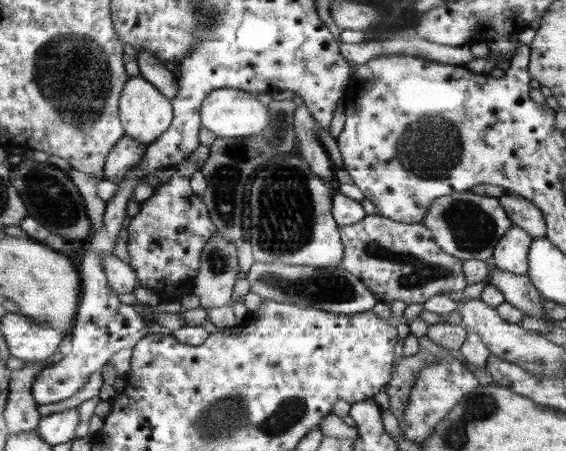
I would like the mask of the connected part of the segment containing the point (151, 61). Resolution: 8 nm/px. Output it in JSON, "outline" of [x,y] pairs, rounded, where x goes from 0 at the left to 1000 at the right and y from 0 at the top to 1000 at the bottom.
{"outline":[[[246,109],[242,113],[242,142],[253,166],[265,184],[270,184],[297,220],[309,217],[314,206],[314,173],[306,153],[267,118]]]}

